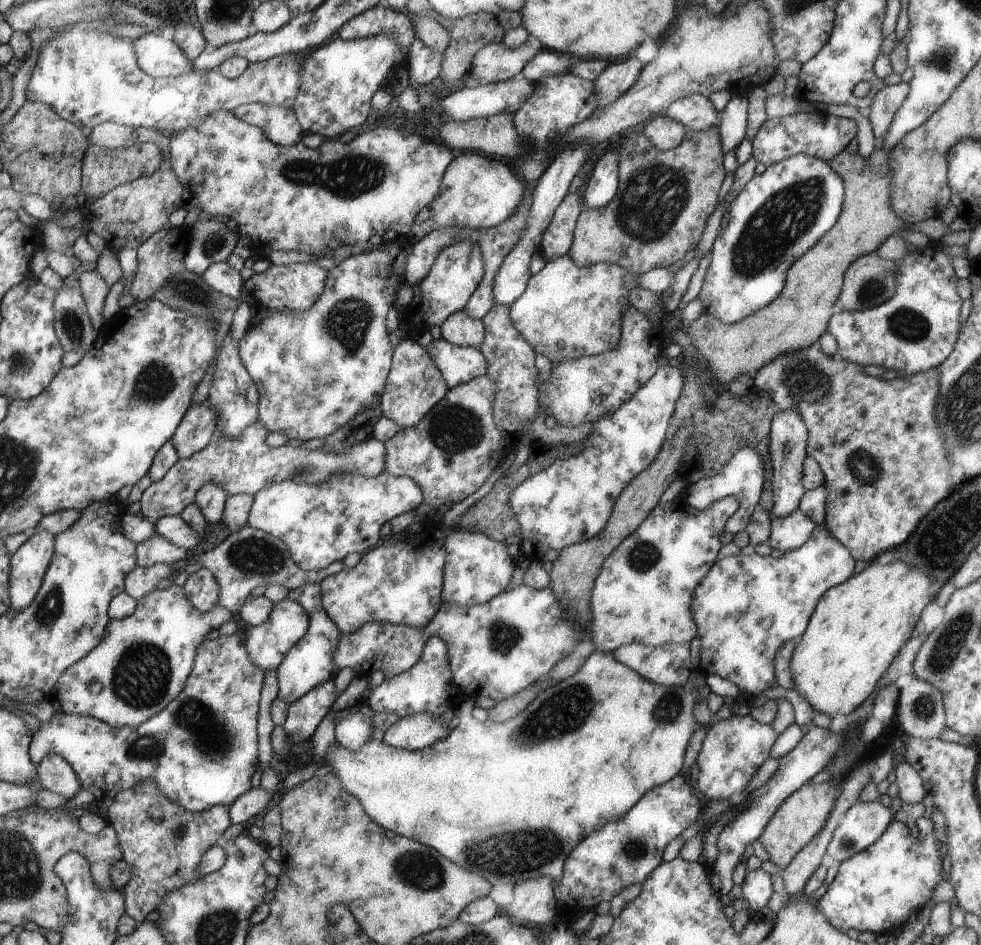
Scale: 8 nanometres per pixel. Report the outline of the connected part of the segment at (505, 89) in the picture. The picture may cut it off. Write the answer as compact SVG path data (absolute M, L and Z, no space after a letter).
M518 74L513 79L498 81L497 83L478 84L473 87L460 85L453 92L441 95L442 98L439 103L443 107L444 112L446 112L446 116L450 116L455 121L469 121L504 113L513 116L534 91L534 83L524 75Z

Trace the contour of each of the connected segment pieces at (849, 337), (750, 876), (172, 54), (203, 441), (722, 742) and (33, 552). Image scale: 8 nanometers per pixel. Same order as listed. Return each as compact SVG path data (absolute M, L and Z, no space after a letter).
M933 239L924 248L911 246L909 254L896 261L897 290L890 300L862 312L842 311L829 320L828 330L838 343L836 356L863 367L878 364L887 370L900 370L900 376L938 368L949 358L961 327L959 314L963 300L956 293L956 282L959 278L954 273L950 255L945 254L940 246L942 244Z
M761 868L747 872L741 887L746 907L759 913L774 891L771 874Z
M149 32L134 40L137 63L150 76L177 77L193 70L182 48L161 34Z
M206 401L193 404L182 419L173 438L169 440L176 448L180 459L188 459L196 455L204 447L208 447L217 434L218 411Z
M749 714L746 716L728 717L716 721L704 737L700 754L697 758L699 773L696 777L697 787L703 792L704 798L730 798L734 793L741 793L748 787L750 779L755 775L760 764L768 758L774 744L780 738L772 725L763 725L754 720Z
M36 529L33 535L29 536L28 542L24 543L13 554L13 572L11 584L11 597L13 600L13 608L15 611L24 611L26 607L37 596L37 592L44 582L45 572L49 568L49 564L56 554L56 535L47 530Z

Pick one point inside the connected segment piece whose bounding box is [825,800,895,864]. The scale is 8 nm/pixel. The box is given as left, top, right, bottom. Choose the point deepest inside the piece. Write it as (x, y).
(864, 823)

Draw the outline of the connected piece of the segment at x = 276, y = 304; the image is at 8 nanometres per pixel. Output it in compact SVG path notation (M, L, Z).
M315 262L290 263L289 265L271 265L266 271L254 273L249 279L243 281L239 304L246 302L246 294L253 294L260 300L260 304L267 310L290 310L302 312L308 310L321 298L325 290L325 280L328 271L319 267Z

